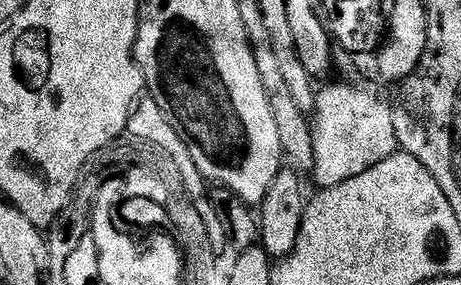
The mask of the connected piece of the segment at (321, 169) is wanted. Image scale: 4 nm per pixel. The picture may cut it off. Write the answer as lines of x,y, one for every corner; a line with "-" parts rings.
333,83
316,92
310,129
315,154
311,176
318,188
338,186
398,152
400,145
395,135
393,106
373,88
357,83

